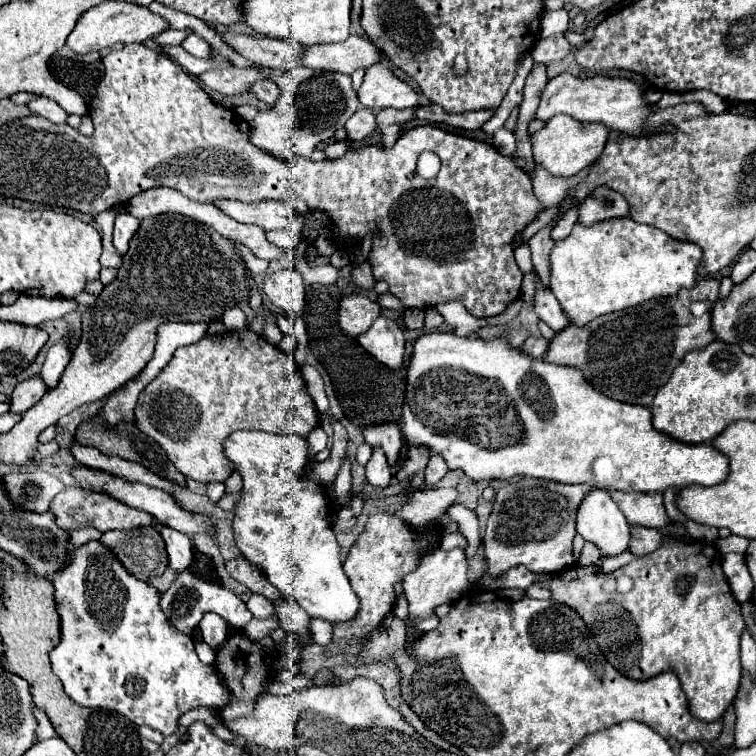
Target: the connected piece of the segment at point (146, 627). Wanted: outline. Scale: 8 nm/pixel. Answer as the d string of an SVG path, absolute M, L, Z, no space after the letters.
M89 541L77 549L73 549L69 553L69 563L67 567L61 571L61 573L55 573L53 577L53 587L55 587L55 603L57 603L57 613L59 613L59 619L61 619L61 637L59 637L59 645L55 645L55 649L51 649L49 653L49 661L51 661L51 669L53 673L61 679L63 687L65 687L65 693L79 705L83 707L103 707L103 709L109 709L109 711L115 711L119 715L125 715L131 723L135 723L137 727L141 725L147 725L151 729L157 729L159 733L163 735L171 735L173 731L177 731L177 719L199 707L199 705L209 705L209 707L221 707L227 703L227 689L225 685L221 683L221 677L217 675L217 671L211 667L211 665L205 665L199 661L197 653L195 653L195 645L193 641L175 631L175 627L171 627L171 621L167 619L167 615L163 615L163 609L159 607L159 599L161 599L161 593L151 585L151 583L145 583L145 581L139 581L135 579L131 573L125 571L123 563L119 563L119 559L115 559L113 551L109 547L103 547L101 541Z

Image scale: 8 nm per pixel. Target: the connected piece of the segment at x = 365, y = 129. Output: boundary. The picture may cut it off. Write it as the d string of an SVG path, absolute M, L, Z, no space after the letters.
M359 109L359 111L355 111L355 115L345 123L345 129L347 129L347 137L351 141L359 141L359 139L369 137L377 129L373 111L371 109Z

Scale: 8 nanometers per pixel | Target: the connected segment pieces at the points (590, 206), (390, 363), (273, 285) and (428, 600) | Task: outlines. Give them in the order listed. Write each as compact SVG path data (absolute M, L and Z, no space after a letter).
M597 187L577 207L579 225L593 225L597 221L605 221L605 219L613 219L613 217L627 217L627 215L629 215L627 201L619 193L615 193L607 187Z
M379 317L363 335L357 337L359 345L379 359L385 367L399 369L405 357L405 337L401 327L387 317Z
M279 269L275 273L269 273L263 291L275 307L281 307L287 313L297 315L303 309L305 285L295 269Z
M453 549L453 551L433 551L423 559L423 563L403 579L403 591L409 601L409 621L405 623L405 631L413 633L415 621L427 619L435 615L435 609L441 603L455 603L463 593L469 591L469 581L467 581L467 561L465 561L465 551L463 549Z

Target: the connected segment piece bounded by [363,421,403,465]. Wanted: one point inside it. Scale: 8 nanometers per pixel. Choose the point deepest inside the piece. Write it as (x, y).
(387, 436)

